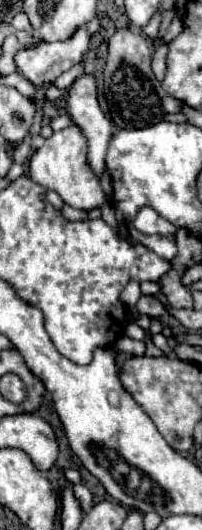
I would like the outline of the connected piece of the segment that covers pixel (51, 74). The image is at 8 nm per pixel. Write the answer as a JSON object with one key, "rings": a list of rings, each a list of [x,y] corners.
{"rings":[[[80,28],[68,42],[38,42],[34,50],[20,50],[16,54],[18,72],[34,86],[54,82],[56,76],[76,66],[90,50],[90,36]]]}

